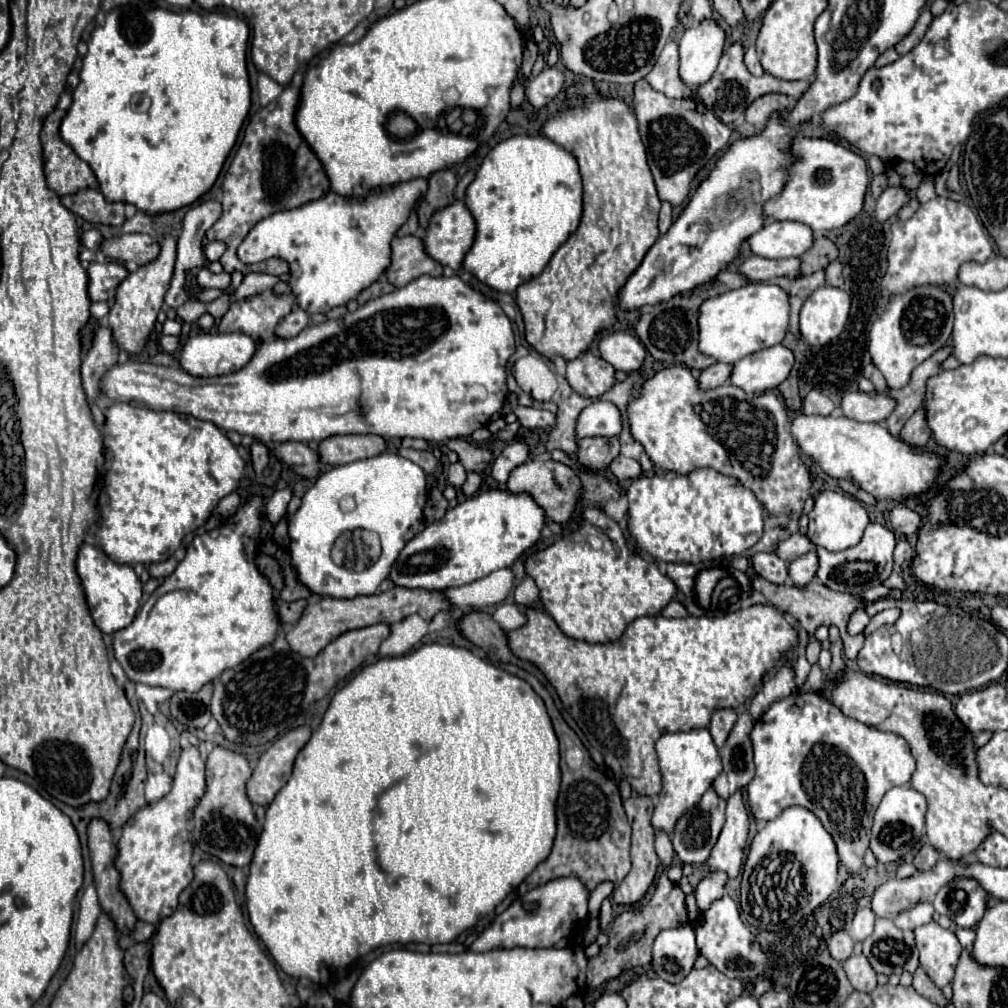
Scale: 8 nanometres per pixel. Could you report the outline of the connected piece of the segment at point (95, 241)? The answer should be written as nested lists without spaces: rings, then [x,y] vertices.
[[[87,229],[81,233],[81,245],[87,249],[97,251],[99,249],[99,241],[101,241],[101,233],[97,229]]]

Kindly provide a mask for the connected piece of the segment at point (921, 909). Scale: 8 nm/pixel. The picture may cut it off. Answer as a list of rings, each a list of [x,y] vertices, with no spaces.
[[[919,903],[919,905],[915,905],[915,907],[907,909],[907,911],[901,911],[895,917],[895,925],[899,929],[911,929],[913,931],[913,929],[925,925],[925,923],[931,923],[933,913],[935,913],[935,909],[933,909],[931,903]]]

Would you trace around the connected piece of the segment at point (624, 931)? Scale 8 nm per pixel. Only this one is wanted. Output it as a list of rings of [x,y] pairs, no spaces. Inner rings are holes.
[[[661,873],[661,877],[657,879],[657,887],[655,893],[651,897],[651,901],[639,909],[629,909],[625,913],[621,913],[615,921],[613,927],[609,931],[609,949],[607,945],[601,947],[599,955],[589,959],[589,967],[587,967],[587,985],[589,987],[599,987],[601,983],[605,983],[607,979],[617,977],[621,971],[637,967],[637,965],[649,965],[651,963],[651,947],[655,937],[663,931],[663,929],[673,929],[673,927],[681,927],[685,925],[687,919],[687,905],[685,905],[685,895],[679,889],[677,883],[669,881],[665,873]],[[591,969],[593,969],[593,983],[591,983]]]

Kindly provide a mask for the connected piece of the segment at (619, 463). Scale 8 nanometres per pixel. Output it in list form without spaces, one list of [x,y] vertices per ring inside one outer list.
[[[623,455],[615,457],[609,465],[609,471],[617,477],[617,479],[635,479],[641,475],[641,465],[635,459],[627,459]]]

